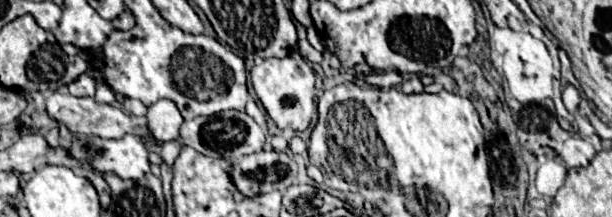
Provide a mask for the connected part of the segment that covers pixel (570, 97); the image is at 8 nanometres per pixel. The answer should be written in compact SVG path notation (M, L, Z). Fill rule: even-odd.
M567 84L567 86L563 88L563 104L565 104L565 108L567 108L571 114L575 114L575 112L579 110L579 100L581 100L581 96L579 96L577 88L571 86L571 84Z

